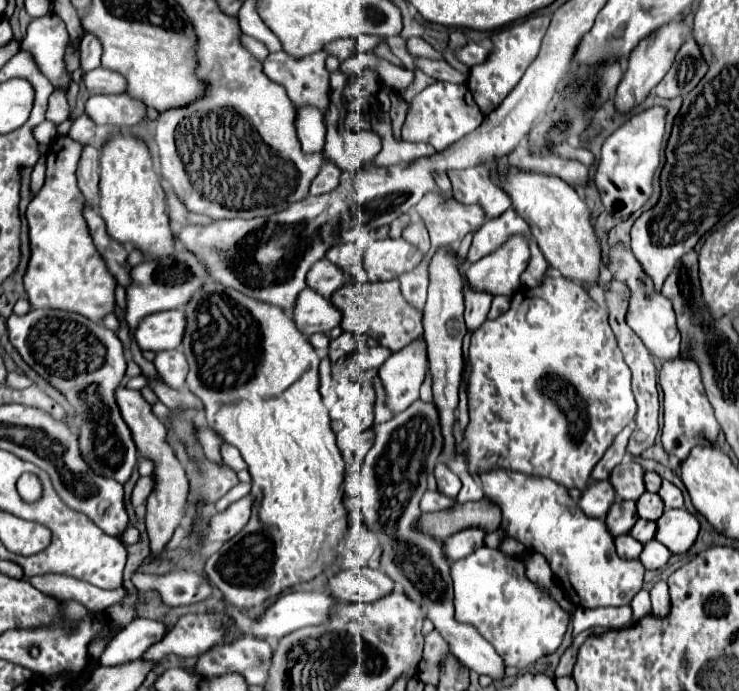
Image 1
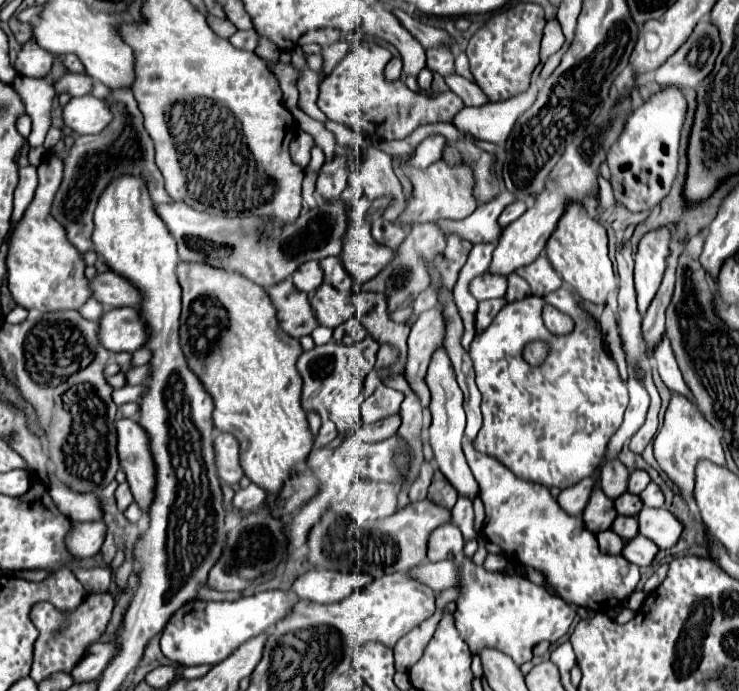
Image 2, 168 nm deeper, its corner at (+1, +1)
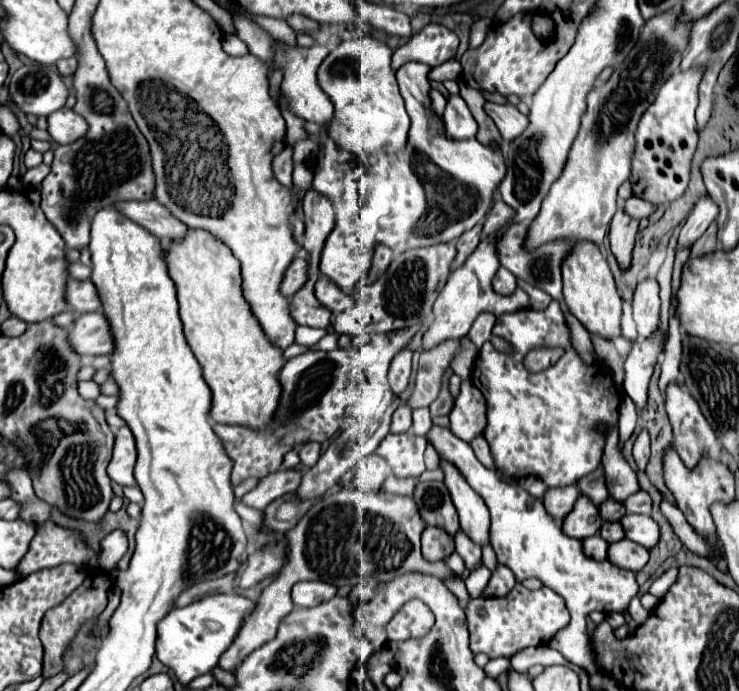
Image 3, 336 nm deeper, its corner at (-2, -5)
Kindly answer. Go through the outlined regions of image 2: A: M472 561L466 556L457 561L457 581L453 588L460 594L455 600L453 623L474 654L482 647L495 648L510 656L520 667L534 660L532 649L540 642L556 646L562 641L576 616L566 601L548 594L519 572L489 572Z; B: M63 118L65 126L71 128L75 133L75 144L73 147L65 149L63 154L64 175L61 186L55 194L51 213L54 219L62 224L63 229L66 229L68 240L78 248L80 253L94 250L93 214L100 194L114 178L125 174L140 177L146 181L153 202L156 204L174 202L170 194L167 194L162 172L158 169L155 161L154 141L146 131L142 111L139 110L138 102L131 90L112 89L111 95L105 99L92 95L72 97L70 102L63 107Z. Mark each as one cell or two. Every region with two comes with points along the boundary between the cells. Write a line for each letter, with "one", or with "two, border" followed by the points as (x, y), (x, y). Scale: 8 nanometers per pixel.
A: one
B: two, border (105, 99), (104, 103), (112, 114), (109, 124), (96, 133), (77, 134), (75, 136)

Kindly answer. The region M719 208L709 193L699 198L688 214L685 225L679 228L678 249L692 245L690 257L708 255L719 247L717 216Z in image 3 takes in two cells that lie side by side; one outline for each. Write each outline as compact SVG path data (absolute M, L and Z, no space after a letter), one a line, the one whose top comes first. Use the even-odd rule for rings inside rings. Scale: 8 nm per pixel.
M709 193L699 198L691 213L688 214L685 225L678 230L678 249L693 245L702 236L702 233L705 233L709 224L716 221L718 212L718 205L713 201L713 197Z
M713 221L712 224L709 224L707 230L705 230L705 233L702 233L702 236L700 236L692 245L690 257L708 255L708 253L711 253L711 251L719 247L717 232L717 221Z

